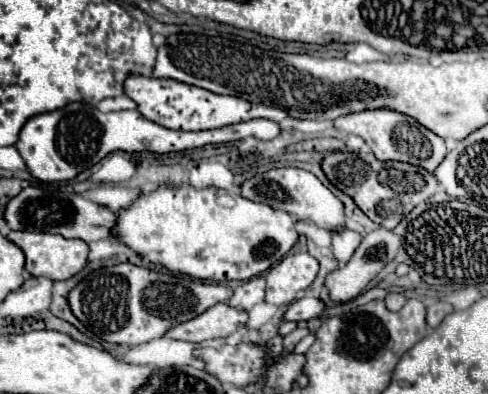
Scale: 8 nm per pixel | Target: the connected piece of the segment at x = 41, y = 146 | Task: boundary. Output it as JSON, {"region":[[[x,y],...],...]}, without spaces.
{"region":[[[70,103],[62,109],[40,113],[30,117],[16,141],[16,149],[20,151],[30,175],[34,179],[54,183],[54,181],[70,181],[90,165],[96,165],[112,151],[154,151],[154,153],[170,153],[184,151],[194,147],[204,147],[210,143],[226,143],[238,141],[246,137],[256,139],[274,139],[280,133],[280,125],[270,119],[252,119],[220,129],[210,131],[174,131],[162,125],[156,125],[142,117],[138,111],[112,111],[100,113],[96,107],[86,103]]]}

